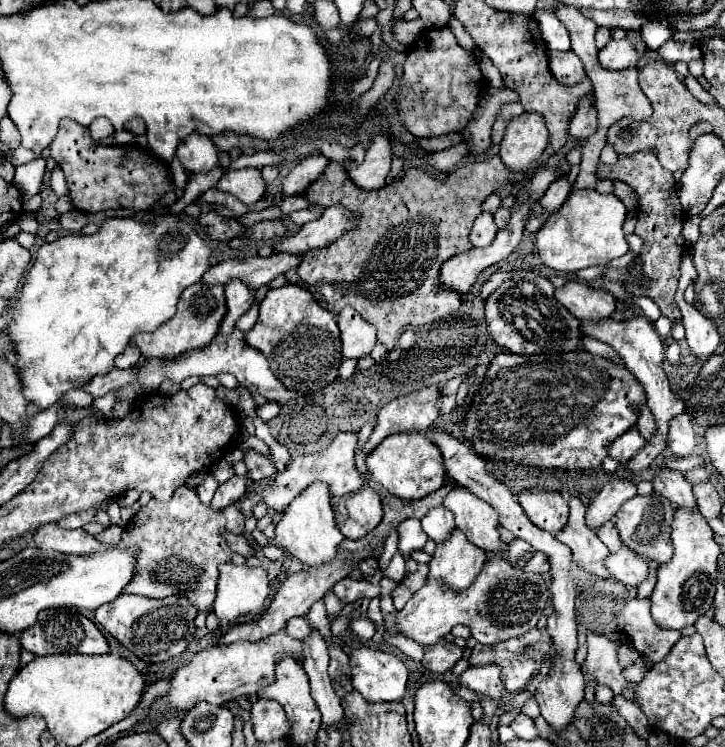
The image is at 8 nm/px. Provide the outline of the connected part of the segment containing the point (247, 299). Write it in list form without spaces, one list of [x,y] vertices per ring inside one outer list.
[[[230,281],[224,287],[224,295],[226,295],[226,317],[222,319],[222,325],[216,335],[228,335],[234,329],[236,319],[244,315],[254,303],[254,291],[242,285],[240,281]]]

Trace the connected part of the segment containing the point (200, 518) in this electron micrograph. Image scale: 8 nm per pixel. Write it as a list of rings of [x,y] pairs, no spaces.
[[[178,487],[170,501],[148,501],[124,527],[118,549],[138,547],[136,573],[122,589],[144,597],[168,597],[182,593],[198,611],[212,609],[218,585],[218,565],[232,563],[232,551],[226,545],[224,533],[240,535],[244,531],[244,515],[236,505],[214,511],[198,501],[194,489]]]

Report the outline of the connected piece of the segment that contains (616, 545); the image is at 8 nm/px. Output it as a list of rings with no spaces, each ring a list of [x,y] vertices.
[[[612,523],[604,525],[602,529],[598,529],[598,537],[600,537],[600,541],[608,547],[610,553],[616,553],[616,551],[622,547],[622,541],[620,541],[620,537],[618,537],[618,531],[616,531],[616,527],[614,527]]]

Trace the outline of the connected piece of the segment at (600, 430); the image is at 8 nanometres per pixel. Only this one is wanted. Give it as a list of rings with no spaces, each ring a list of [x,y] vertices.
[[[584,349],[554,355],[516,355],[502,351],[492,357],[480,389],[464,413],[460,429],[480,457],[552,471],[584,471],[602,465],[614,439],[636,425],[642,405],[646,405],[642,383],[626,367]]]

